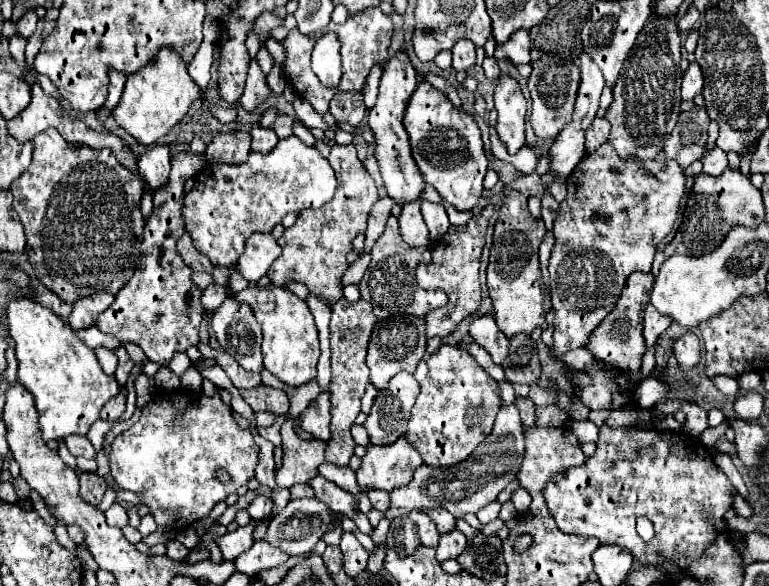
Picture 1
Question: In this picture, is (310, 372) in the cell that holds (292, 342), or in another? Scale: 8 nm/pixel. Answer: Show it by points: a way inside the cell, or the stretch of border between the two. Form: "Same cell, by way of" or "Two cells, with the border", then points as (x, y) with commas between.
Same cell, by way of (300, 358)

